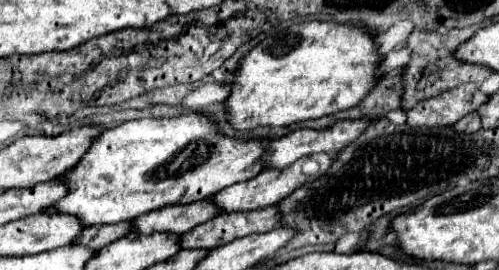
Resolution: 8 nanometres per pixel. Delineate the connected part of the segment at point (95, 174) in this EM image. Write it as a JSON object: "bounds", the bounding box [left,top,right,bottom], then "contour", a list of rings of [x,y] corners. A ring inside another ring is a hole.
{"bounds":[44,112,266,226],"contour":[[[194,112],[176,118],[130,120],[120,126],[104,130],[100,138],[96,138],[96,144],[92,142],[88,154],[84,154],[84,158],[80,158],[80,162],[72,170],[60,174],[64,182],[72,182],[72,194],[56,202],[52,210],[44,212],[72,214],[80,222],[84,222],[84,226],[96,226],[96,224],[116,224],[124,220],[128,222],[140,214],[158,210],[160,206],[206,200],[226,186],[254,178],[262,170],[264,146],[266,142],[262,140],[238,140],[218,134],[210,118]]]}

